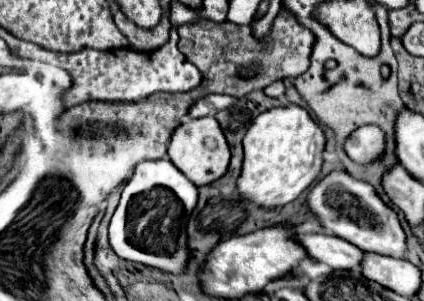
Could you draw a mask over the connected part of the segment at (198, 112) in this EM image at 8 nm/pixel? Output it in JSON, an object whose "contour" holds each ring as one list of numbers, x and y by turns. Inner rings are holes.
{"contour":[[212,94,212,96,204,96,198,100,198,104,194,104,190,108,190,118,204,118,204,116,214,116,216,112,220,112,222,108,228,108,230,104,234,104,236,98,234,96,226,96,226,94]]}

